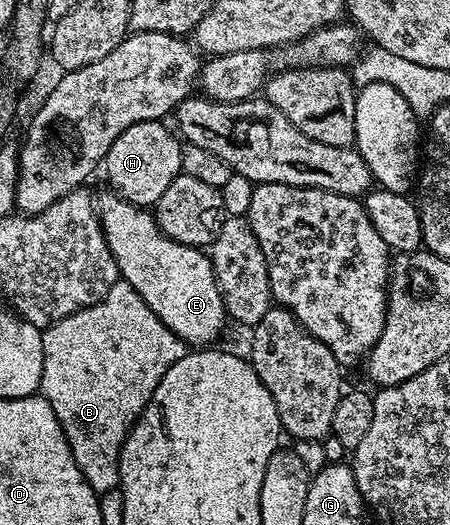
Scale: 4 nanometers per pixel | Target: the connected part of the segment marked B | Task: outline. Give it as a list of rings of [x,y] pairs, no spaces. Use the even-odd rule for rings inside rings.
[[[119,281],[96,305],[80,309],[45,328],[42,348],[44,369],[40,394],[52,405],[52,413],[56,413],[64,429],[80,473],[93,491],[115,490],[118,487],[118,458],[126,435],[137,423],[167,369],[188,354],[188,344],[162,324],[132,285]]]

